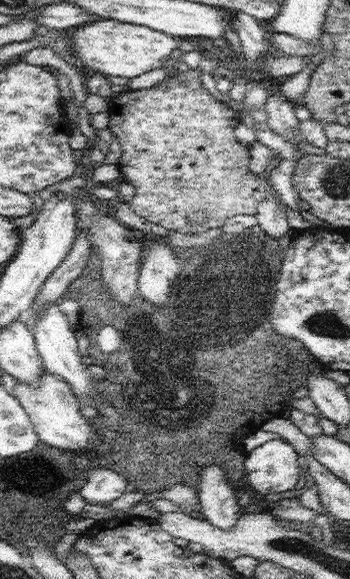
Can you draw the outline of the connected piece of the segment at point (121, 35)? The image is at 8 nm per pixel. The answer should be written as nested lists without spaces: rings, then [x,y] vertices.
[[[106,18],[79,26],[72,37],[76,59],[84,67],[86,74],[99,72],[106,77],[114,75],[127,77],[130,80],[146,71],[160,68],[161,63],[168,59],[171,51],[180,43],[173,36],[143,25]]]

